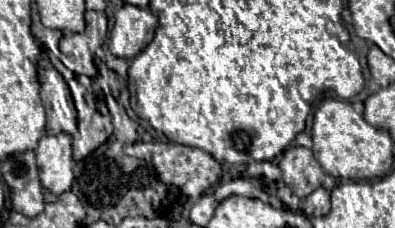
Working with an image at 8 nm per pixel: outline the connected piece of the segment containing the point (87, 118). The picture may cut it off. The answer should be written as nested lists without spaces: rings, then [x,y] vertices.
[[[77,78],[71,79],[67,84],[79,118],[77,134],[73,134],[73,158],[83,160],[107,140],[107,136],[111,134],[111,120],[99,114],[95,103],[87,102],[86,88]]]

